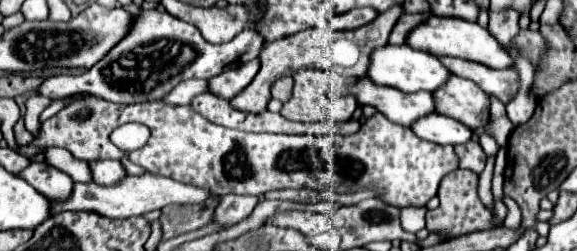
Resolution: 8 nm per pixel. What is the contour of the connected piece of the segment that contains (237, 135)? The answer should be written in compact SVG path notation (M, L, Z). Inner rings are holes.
M98 97L72 101L42 123L40 135L30 145L18 147L16 151L32 159L48 147L64 147L76 159L84 161L122 159L124 153L110 143L110 133L128 121L140 121L152 133L142 149L130 153L132 163L152 175L202 187L216 197L228 193L264 195L266 191L286 187L320 191L326 185L338 193L374 189L390 205L424 207L436 195L442 177L458 169L458 155L452 145L422 141L408 127L388 121L382 113L366 119L354 135L274 135L218 127L198 115L190 105L178 107L164 101L114 105ZM76 109L92 109L92 115L80 121L76 119Z

